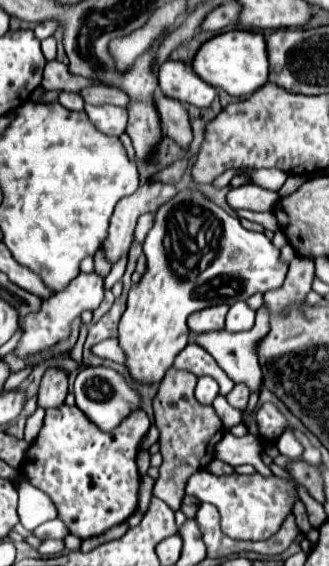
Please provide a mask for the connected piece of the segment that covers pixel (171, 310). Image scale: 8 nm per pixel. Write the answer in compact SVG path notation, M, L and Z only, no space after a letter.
M195 189L177 193L157 211L155 225L143 243L143 253L147 257L147 273L131 287L127 309L119 323L119 345L125 353L125 369L139 385L153 385L163 379L177 353L189 343L187 317L191 313L221 303L233 305L237 301L247 301L255 293L279 289L289 269L289 265L281 261L281 251L265 237L265 233L243 229L237 217L227 215Z

